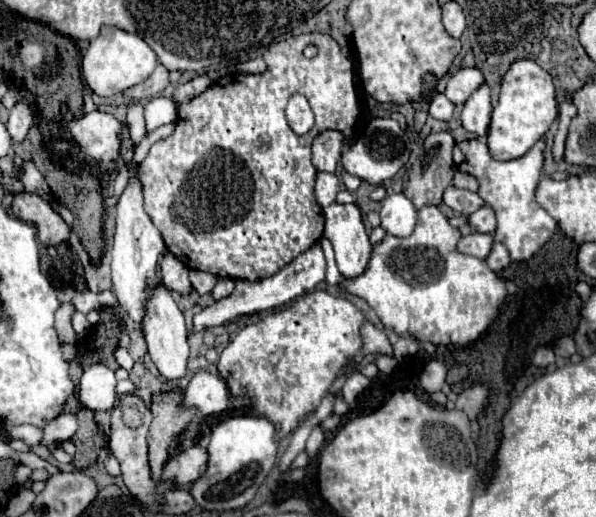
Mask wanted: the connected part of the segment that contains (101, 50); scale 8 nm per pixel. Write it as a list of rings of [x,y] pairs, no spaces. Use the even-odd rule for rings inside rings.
[[[104,25],[100,29],[100,35],[90,41],[82,57],[82,75],[96,95],[112,97],[146,81],[146,77],[150,77],[156,65],[158,65],[158,57],[142,37],[112,25]]]

